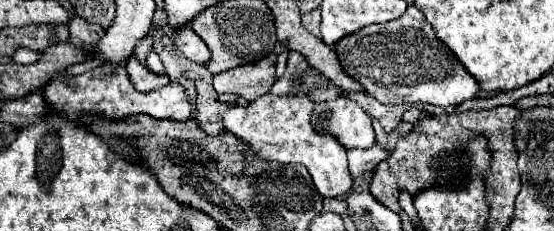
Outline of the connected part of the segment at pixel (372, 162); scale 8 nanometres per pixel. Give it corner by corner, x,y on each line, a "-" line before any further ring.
377,143
369,149
349,149
349,173
353,179
361,179
365,173
371,173
389,153

